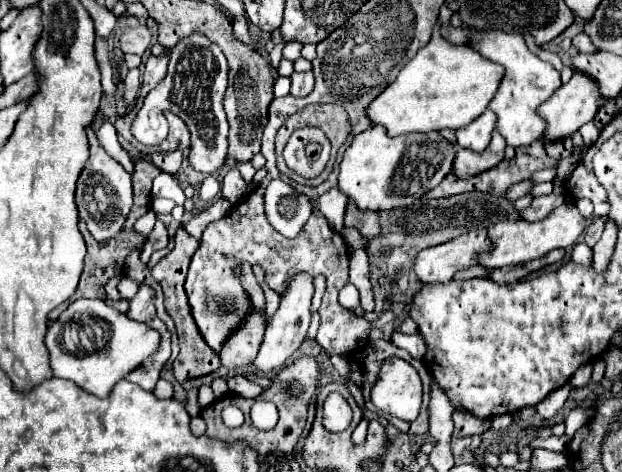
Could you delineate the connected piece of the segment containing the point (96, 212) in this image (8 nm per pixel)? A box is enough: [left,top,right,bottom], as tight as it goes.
[76,129,132,241]

